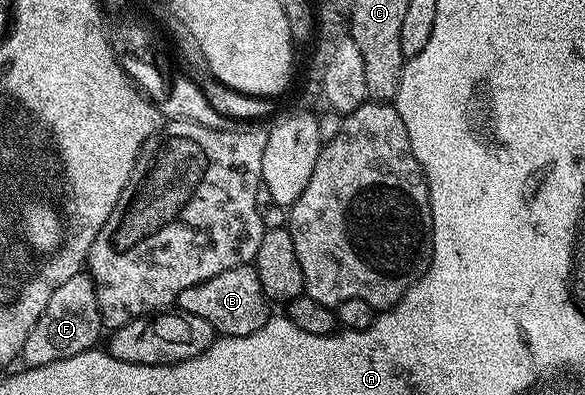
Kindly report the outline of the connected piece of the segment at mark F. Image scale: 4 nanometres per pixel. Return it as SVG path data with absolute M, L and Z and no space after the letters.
M83 271L72 275L52 291L52 299L48 299L48 307L36 319L36 327L28 331L28 339L24 339L24 347L20 354L23 366L35 369L48 363L56 363L60 359L72 359L72 355L80 355L84 351L95 348L99 344L98 336L104 333L100 307L98 306L98 289L94 286L94 278Z

